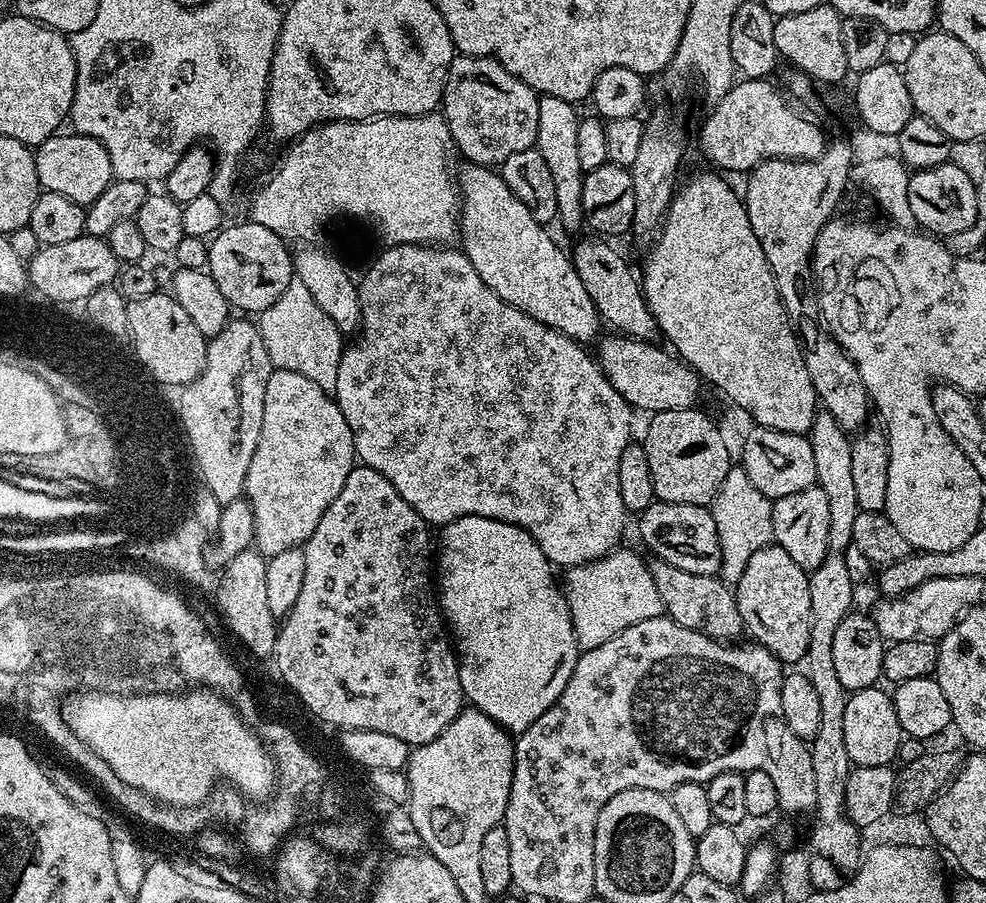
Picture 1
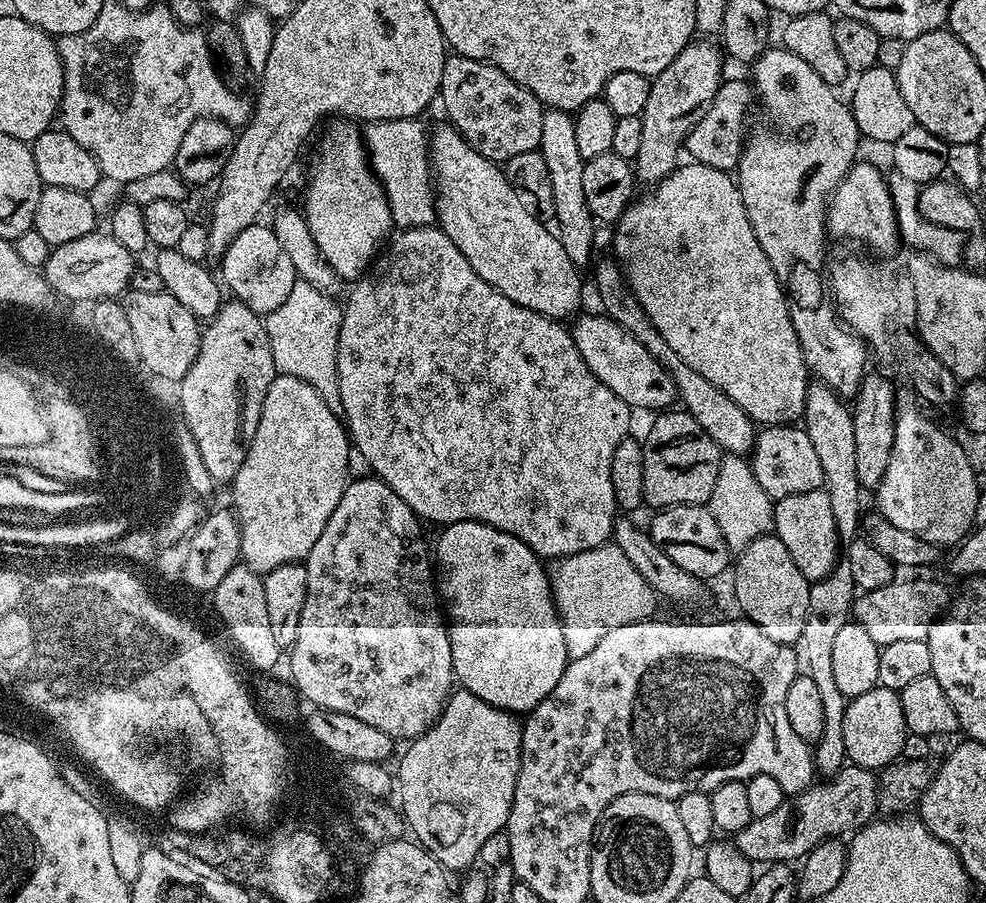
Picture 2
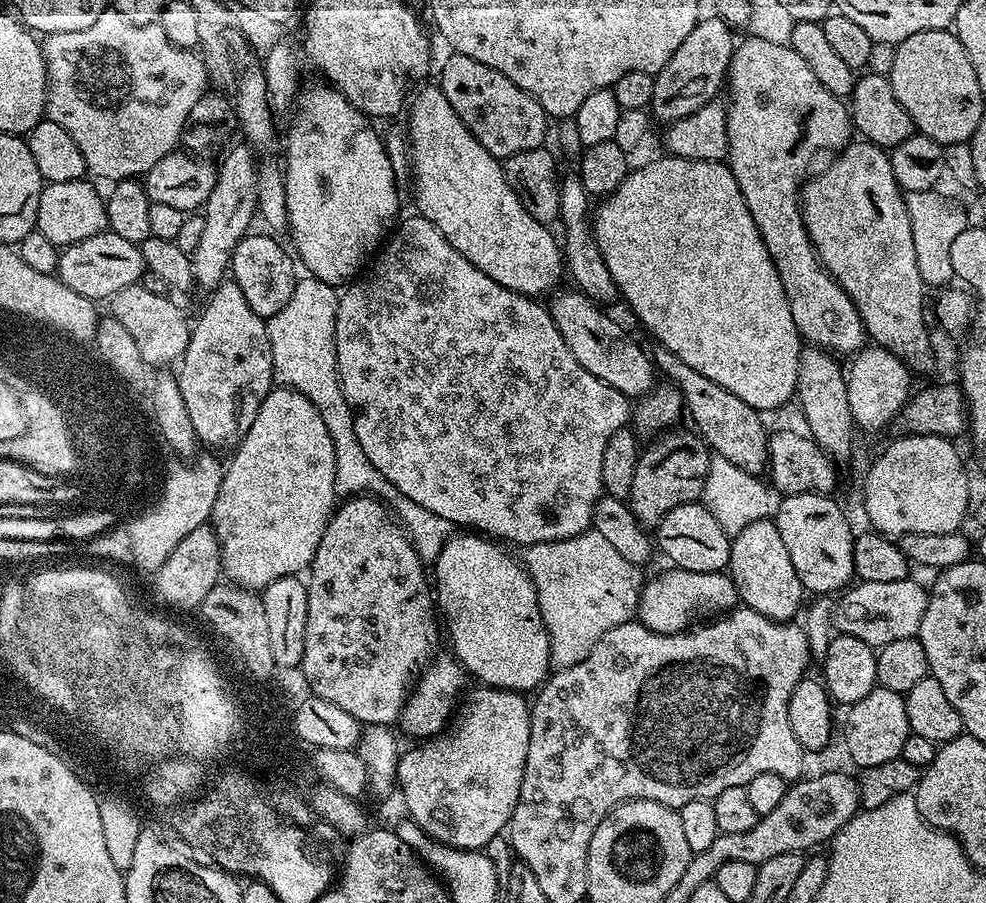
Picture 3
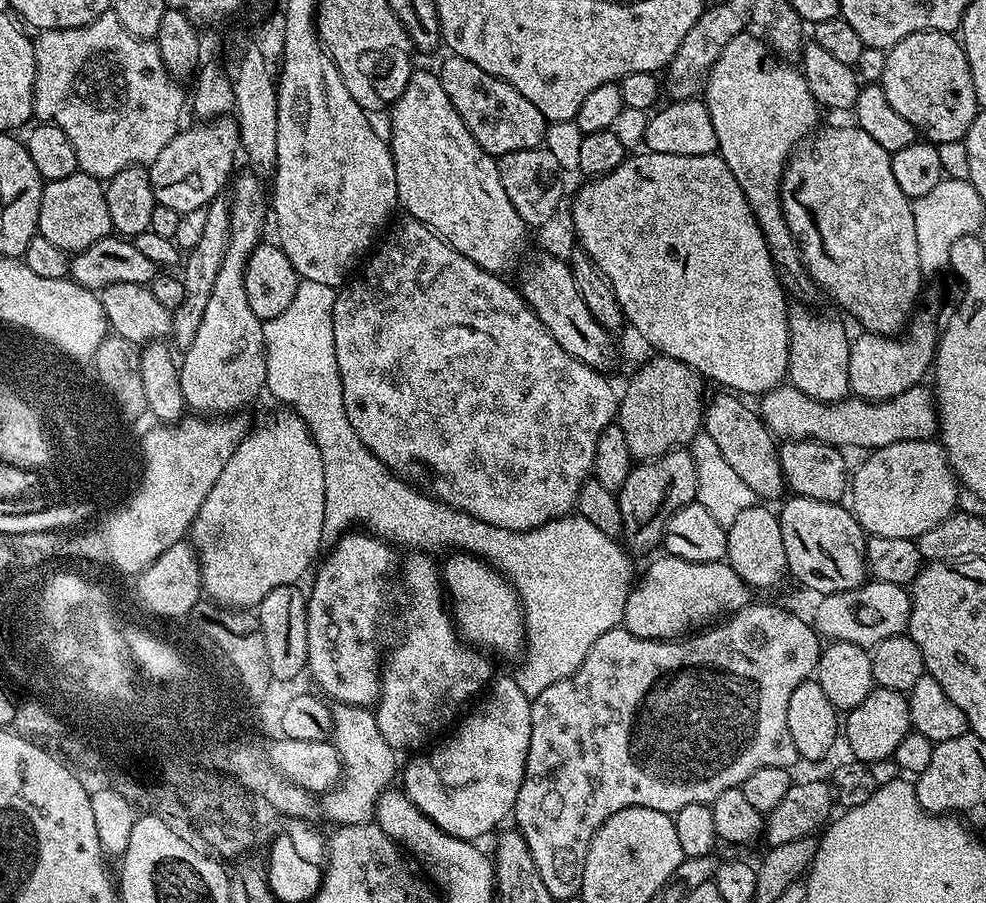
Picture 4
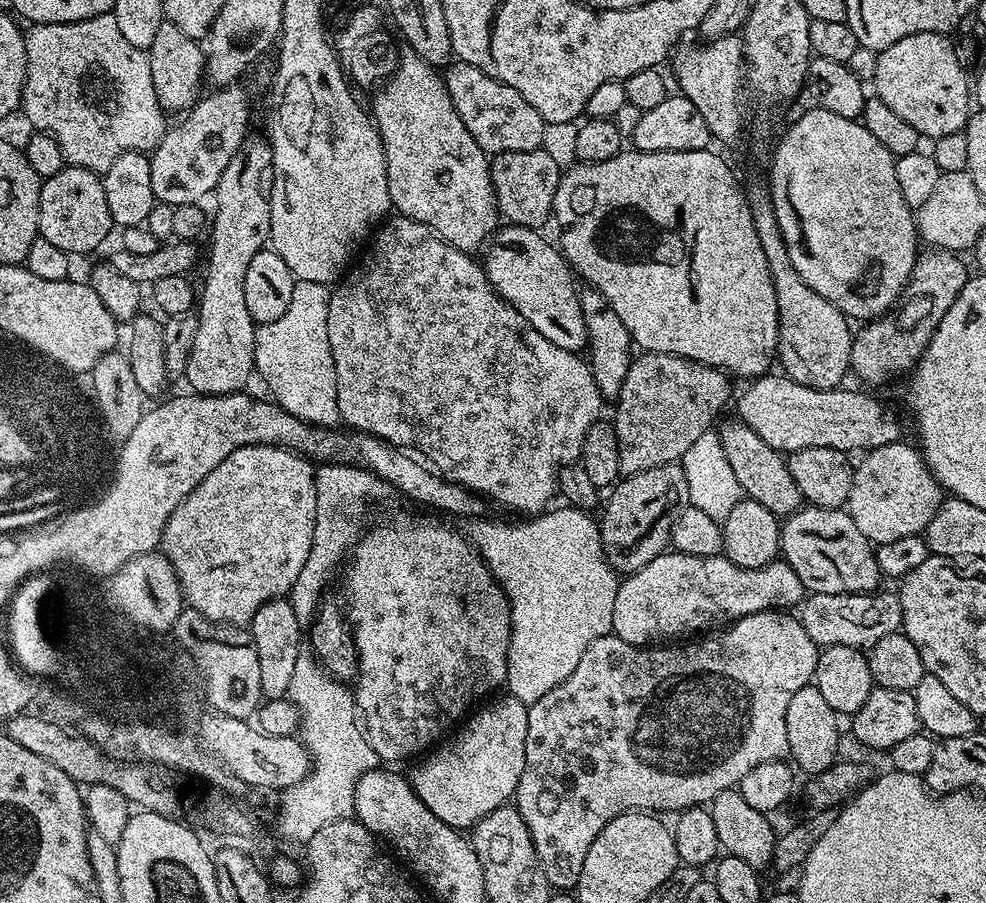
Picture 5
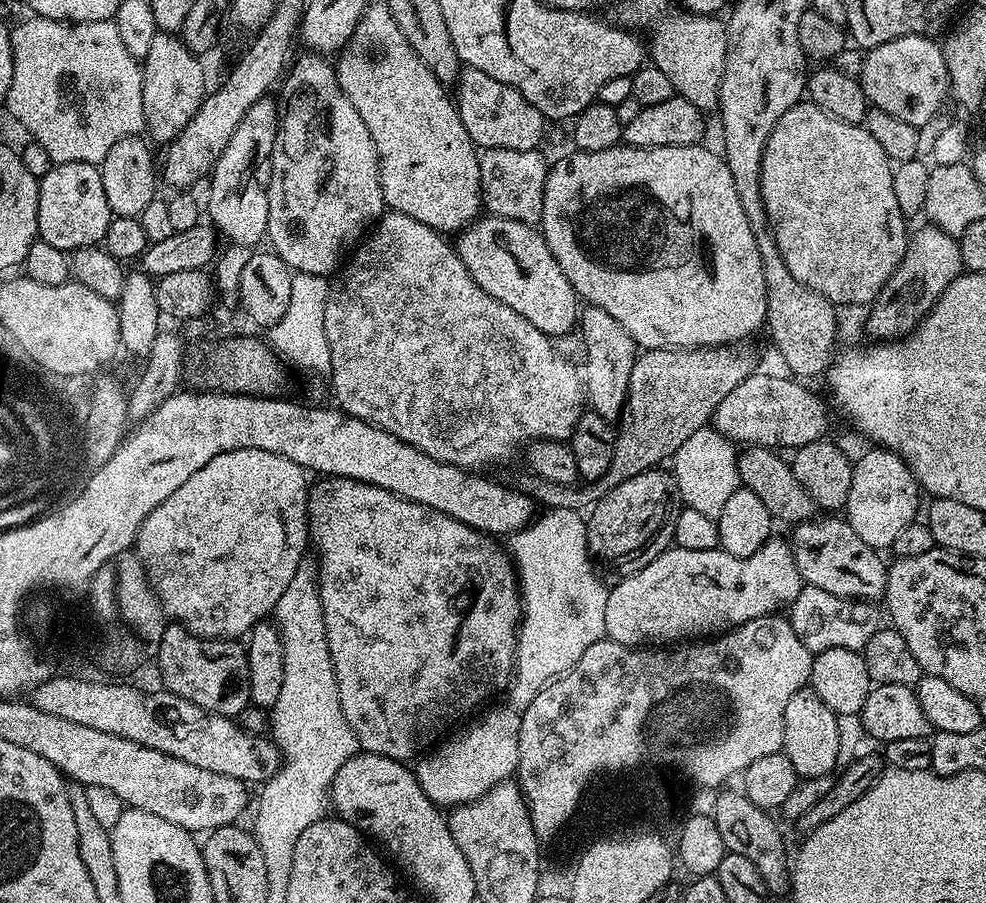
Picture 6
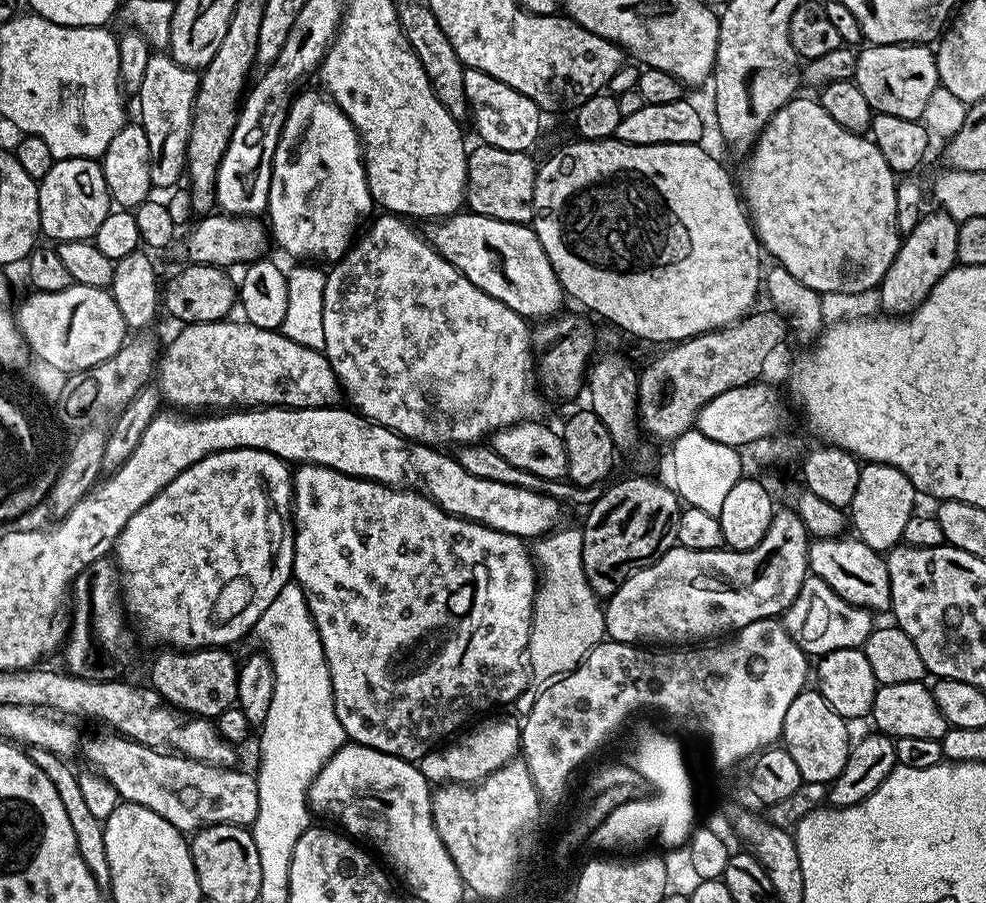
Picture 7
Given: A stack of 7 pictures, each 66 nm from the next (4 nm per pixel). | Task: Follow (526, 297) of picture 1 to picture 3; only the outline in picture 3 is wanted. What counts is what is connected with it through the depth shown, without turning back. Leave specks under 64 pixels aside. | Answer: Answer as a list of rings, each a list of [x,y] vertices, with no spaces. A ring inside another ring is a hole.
[[[439,86],[424,88],[413,100],[411,97],[410,107],[407,112],[408,132],[406,131],[406,139],[410,145],[410,177],[412,176],[412,184],[416,187],[415,211],[419,215],[426,217],[444,235],[446,242],[450,242],[450,246],[454,246],[454,250],[458,250],[458,254],[462,254],[462,258],[466,258],[466,262],[478,266],[478,270],[482,270],[482,274],[486,274],[486,278],[494,278],[494,282],[498,282],[498,286],[506,286],[506,290],[514,290],[523,296],[533,298],[547,297],[557,287],[555,284],[559,282],[560,275],[563,277],[566,272],[561,245],[558,243],[557,237],[556,240],[552,237],[551,231],[553,229],[549,225],[538,222],[524,209],[518,194],[514,194],[510,182],[506,182],[503,163],[497,157],[492,156],[490,150],[486,150],[486,146],[482,146],[478,142],[478,138],[474,138],[474,134],[470,134],[466,122],[462,122],[462,118],[458,118],[458,114],[454,114],[454,106],[450,106],[450,102],[446,102],[446,94],[442,94]]]

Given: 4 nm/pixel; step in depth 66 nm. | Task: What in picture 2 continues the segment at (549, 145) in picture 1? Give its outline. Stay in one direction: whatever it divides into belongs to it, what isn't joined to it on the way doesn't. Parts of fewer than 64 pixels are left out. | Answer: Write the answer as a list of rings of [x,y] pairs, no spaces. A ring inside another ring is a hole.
[[[549,108],[542,118],[542,142],[538,151],[546,162],[546,170],[550,170],[550,191],[554,194],[552,216],[554,231],[560,237],[562,250],[570,257],[570,262],[578,270],[591,265],[594,260],[592,247],[596,244],[597,221],[592,219],[590,206],[586,206],[586,193],[582,186],[582,170],[584,159],[578,154],[578,145],[574,139],[574,116],[571,112],[563,112],[557,108]]]

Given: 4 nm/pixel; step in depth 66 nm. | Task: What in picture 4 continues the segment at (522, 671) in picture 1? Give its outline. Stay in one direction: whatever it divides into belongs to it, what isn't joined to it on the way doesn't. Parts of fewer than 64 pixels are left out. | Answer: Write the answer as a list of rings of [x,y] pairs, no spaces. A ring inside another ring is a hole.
[[[457,551],[442,564],[442,584],[450,601],[450,615],[456,630],[469,645],[493,657],[519,657],[525,651],[524,607],[520,605],[520,595],[487,560]]]

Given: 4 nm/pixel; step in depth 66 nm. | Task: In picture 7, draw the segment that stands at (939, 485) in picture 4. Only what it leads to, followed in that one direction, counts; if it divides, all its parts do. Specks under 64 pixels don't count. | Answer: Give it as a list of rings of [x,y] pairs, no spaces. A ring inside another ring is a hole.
[[[865,463],[858,474],[858,486],[854,490],[854,498],[850,505],[850,528],[870,550],[881,554],[887,554],[891,548],[896,547],[904,539],[906,522],[917,511],[916,499],[918,493],[916,488],[898,470],[889,464]]]

